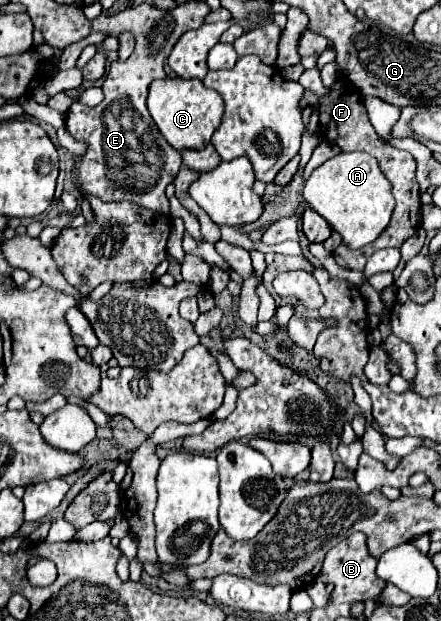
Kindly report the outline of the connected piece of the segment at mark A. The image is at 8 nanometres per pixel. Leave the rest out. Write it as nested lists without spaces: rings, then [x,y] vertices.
[[[359,151],[339,153],[313,169],[303,187],[303,197],[351,249],[361,249],[373,243],[387,227],[393,213],[391,183],[381,173],[377,159]]]

